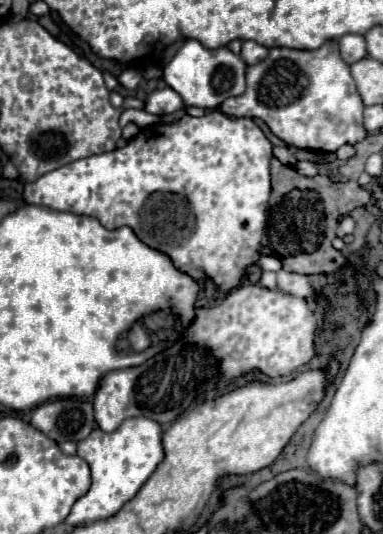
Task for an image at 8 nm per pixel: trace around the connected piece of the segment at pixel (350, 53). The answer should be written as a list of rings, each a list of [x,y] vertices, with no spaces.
[[[343,35],[339,39],[339,49],[341,49],[341,57],[353,65],[359,59],[367,57],[367,45],[365,45],[365,37],[363,35]]]

